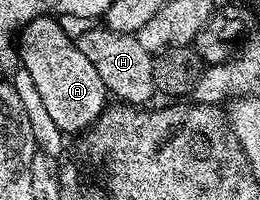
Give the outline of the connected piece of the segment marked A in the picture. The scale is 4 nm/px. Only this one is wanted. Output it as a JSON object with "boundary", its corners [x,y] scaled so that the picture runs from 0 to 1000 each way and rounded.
{"boundary":[[[142,80],[85,135],[62,185],[77,340],[123,370],[127,415],[188,585],[242,670],[327,665],[415,535],[415,465],[369,330],[296,245],[288,185],[246,170],[204,80]]]}

